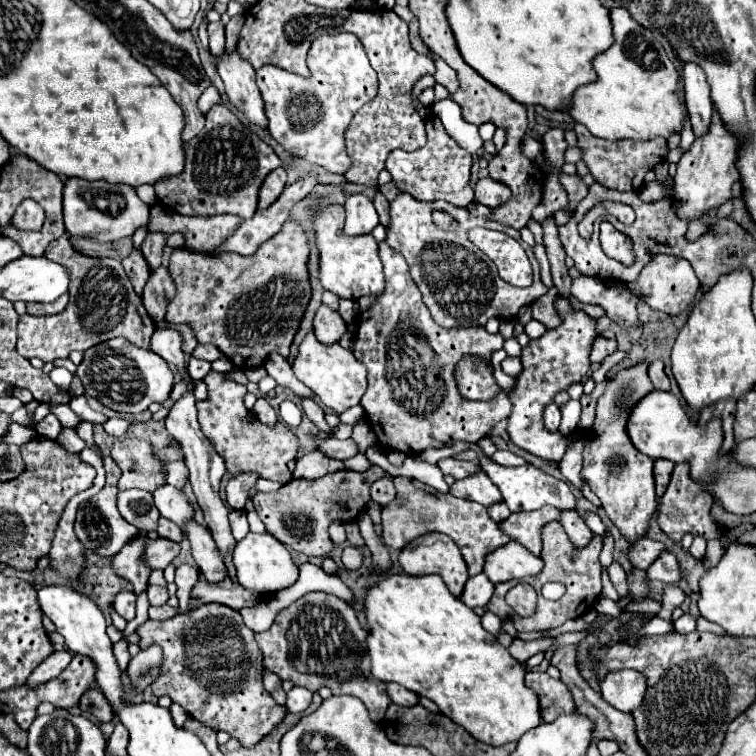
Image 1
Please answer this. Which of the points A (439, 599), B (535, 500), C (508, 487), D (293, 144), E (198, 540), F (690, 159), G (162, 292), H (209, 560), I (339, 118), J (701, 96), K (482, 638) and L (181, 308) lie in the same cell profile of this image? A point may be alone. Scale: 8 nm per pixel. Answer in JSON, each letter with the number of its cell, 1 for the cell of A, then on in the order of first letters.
{"A":1,"B":2,"C":2,"D":3,"E":4,"F":5,"G":6,"H":4,"I":3,"J":7,"K":1,"L":8}

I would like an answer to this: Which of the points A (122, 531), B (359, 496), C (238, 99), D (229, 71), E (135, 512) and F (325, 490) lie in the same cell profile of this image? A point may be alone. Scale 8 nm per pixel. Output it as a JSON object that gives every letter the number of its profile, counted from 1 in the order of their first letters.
{"A":1,"B":2,"C":3,"D":3,"E":4,"F":2}

